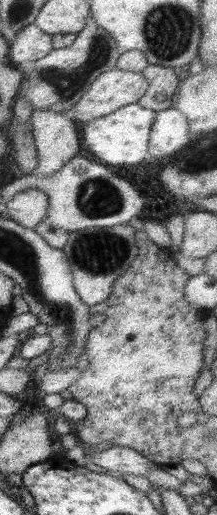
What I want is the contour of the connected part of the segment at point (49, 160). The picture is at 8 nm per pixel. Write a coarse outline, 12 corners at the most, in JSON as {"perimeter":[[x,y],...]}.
{"perimeter":[[33,110],[28,121],[37,165],[48,178],[79,150],[63,112]]}

